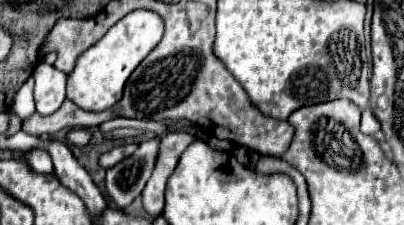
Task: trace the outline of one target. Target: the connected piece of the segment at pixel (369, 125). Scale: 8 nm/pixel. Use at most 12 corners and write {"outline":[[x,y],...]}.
{"outline":[[369,110],[363,112],[361,130],[373,136],[381,126]]}

